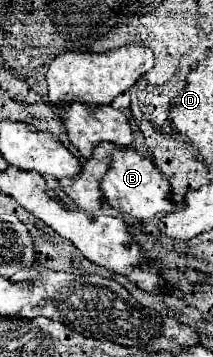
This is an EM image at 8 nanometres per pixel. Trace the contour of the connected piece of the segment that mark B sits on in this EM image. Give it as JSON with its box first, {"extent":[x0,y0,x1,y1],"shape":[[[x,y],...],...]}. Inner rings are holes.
{"extent":[100,146,176,220],"shape":[[[132,146],[112,150],[110,158],[112,164],[100,182],[100,190],[112,208],[116,208],[122,214],[130,214],[138,220],[164,216],[176,210],[176,206],[170,202],[170,184],[150,158],[142,156]]]}

